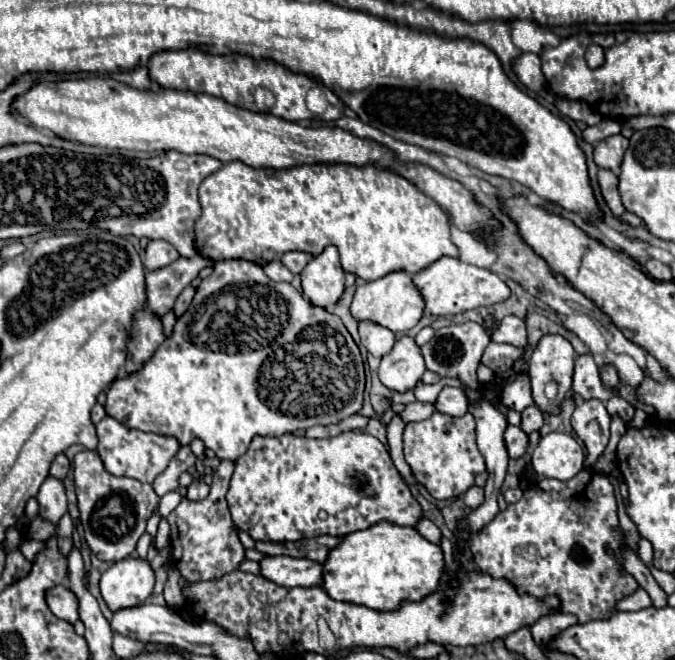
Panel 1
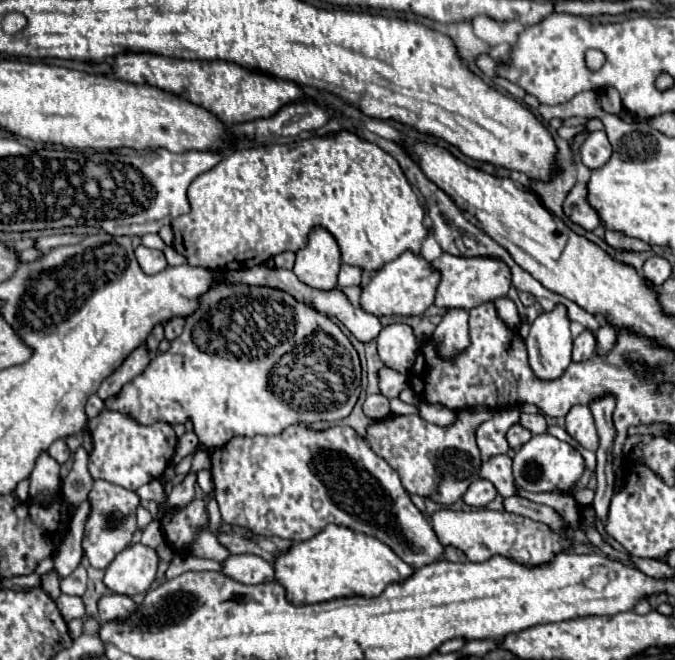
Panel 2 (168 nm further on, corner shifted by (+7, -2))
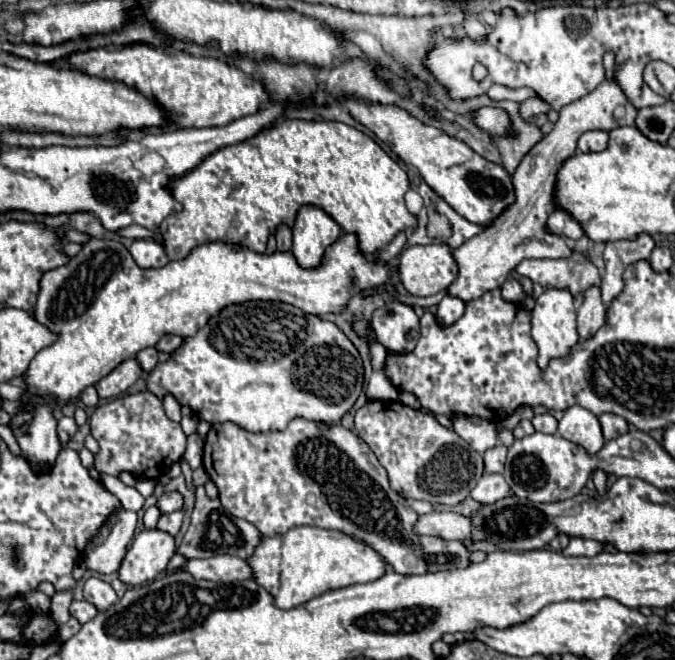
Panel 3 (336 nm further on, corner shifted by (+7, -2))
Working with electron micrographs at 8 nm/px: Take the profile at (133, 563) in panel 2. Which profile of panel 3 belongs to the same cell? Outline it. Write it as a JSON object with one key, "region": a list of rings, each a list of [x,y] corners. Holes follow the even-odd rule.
{"region":[[[159,529],[141,531],[129,547],[119,567],[119,579],[125,585],[145,585],[153,581],[169,563],[175,553],[175,541],[171,535]]]}

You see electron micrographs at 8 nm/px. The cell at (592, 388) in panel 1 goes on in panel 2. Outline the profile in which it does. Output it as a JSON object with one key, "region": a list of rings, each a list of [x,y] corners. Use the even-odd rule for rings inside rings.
{"region":[[[585,329],[573,341],[573,361],[585,361],[585,359],[593,357],[595,355],[595,349],[597,349],[595,333],[589,331],[589,329]]]}

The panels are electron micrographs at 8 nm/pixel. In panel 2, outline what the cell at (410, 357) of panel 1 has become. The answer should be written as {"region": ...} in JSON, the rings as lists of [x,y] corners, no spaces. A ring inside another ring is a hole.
{"region":[[[391,323],[383,327],[377,335],[379,357],[385,365],[399,373],[409,373],[417,357],[417,339],[407,323]]]}

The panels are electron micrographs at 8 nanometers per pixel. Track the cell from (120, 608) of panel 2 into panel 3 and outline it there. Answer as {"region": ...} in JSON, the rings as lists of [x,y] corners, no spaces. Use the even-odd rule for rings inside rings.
{"region":[[[87,579],[85,587],[83,587],[83,595],[85,599],[97,607],[97,611],[105,611],[109,609],[113,603],[117,603],[117,593],[113,591],[113,587],[101,579]]]}

